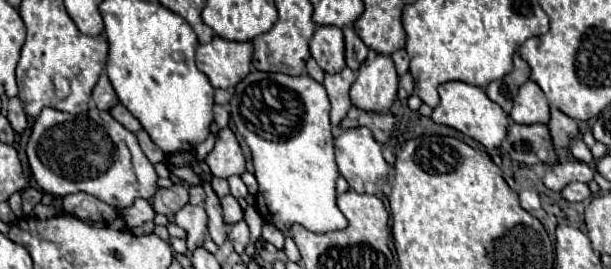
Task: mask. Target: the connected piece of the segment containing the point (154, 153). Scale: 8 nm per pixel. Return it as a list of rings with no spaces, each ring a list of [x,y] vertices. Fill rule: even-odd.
[[[139,131],[139,133],[137,133],[137,139],[139,139],[139,145],[141,145],[143,153],[147,155],[147,159],[149,159],[151,163],[161,163],[161,161],[165,161],[165,153],[151,141],[151,137],[147,135],[147,131]]]

